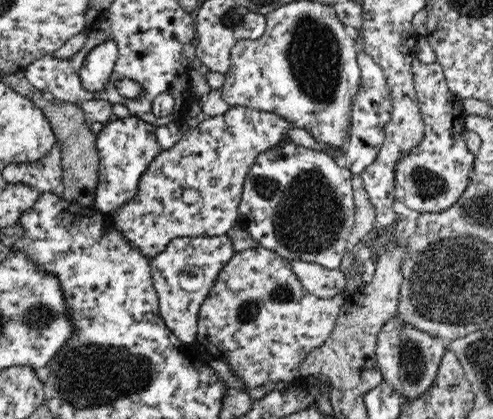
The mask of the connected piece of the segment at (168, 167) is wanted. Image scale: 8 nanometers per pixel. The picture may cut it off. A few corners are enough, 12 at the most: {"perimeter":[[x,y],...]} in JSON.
{"perimeter":[[229,107],[161,150],[109,214],[150,259],[236,226],[255,158],[294,129]]}

